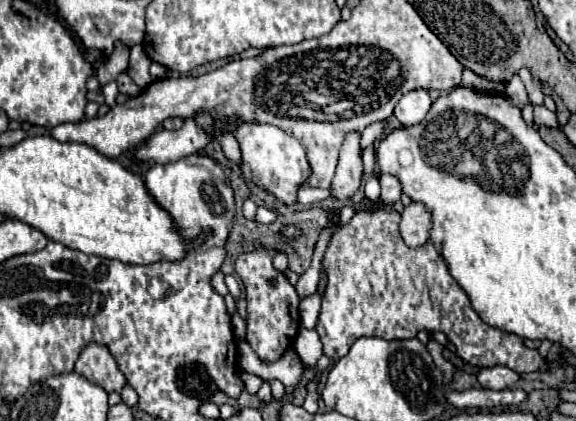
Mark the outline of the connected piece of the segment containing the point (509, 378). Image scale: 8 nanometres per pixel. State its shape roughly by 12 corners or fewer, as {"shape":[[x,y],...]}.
{"shape":[[507,366],[483,368],[477,378],[483,388],[507,390],[519,374]]}

